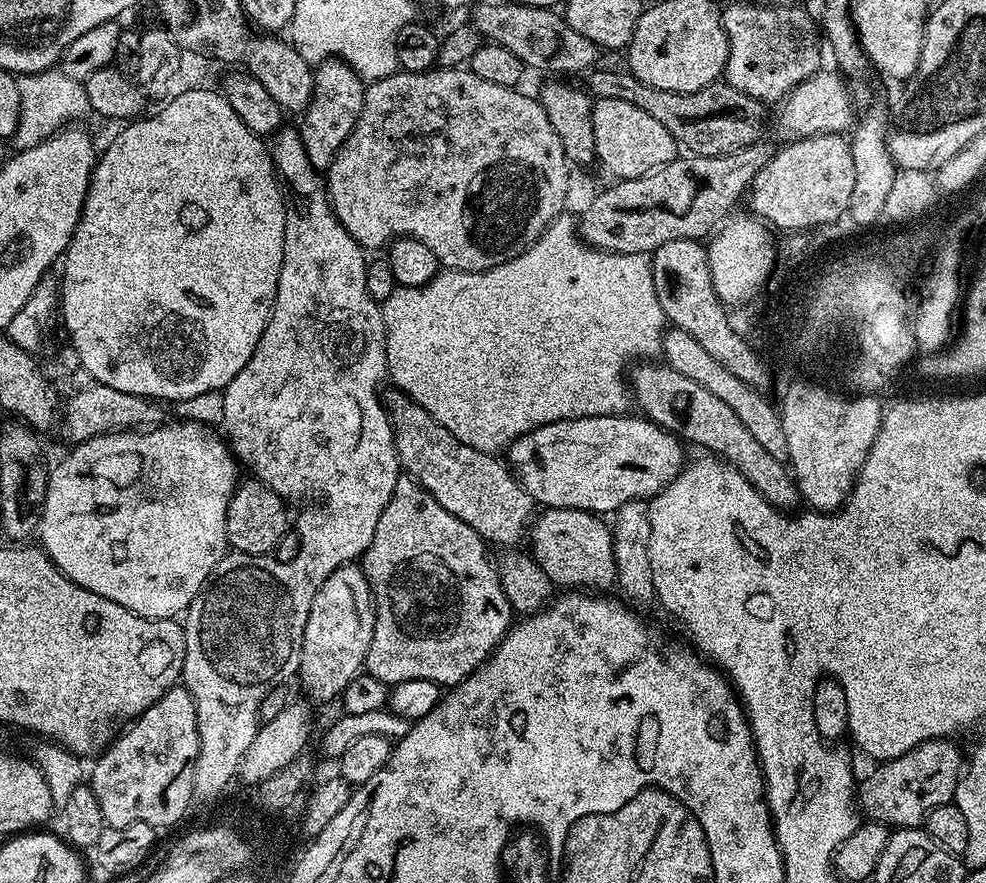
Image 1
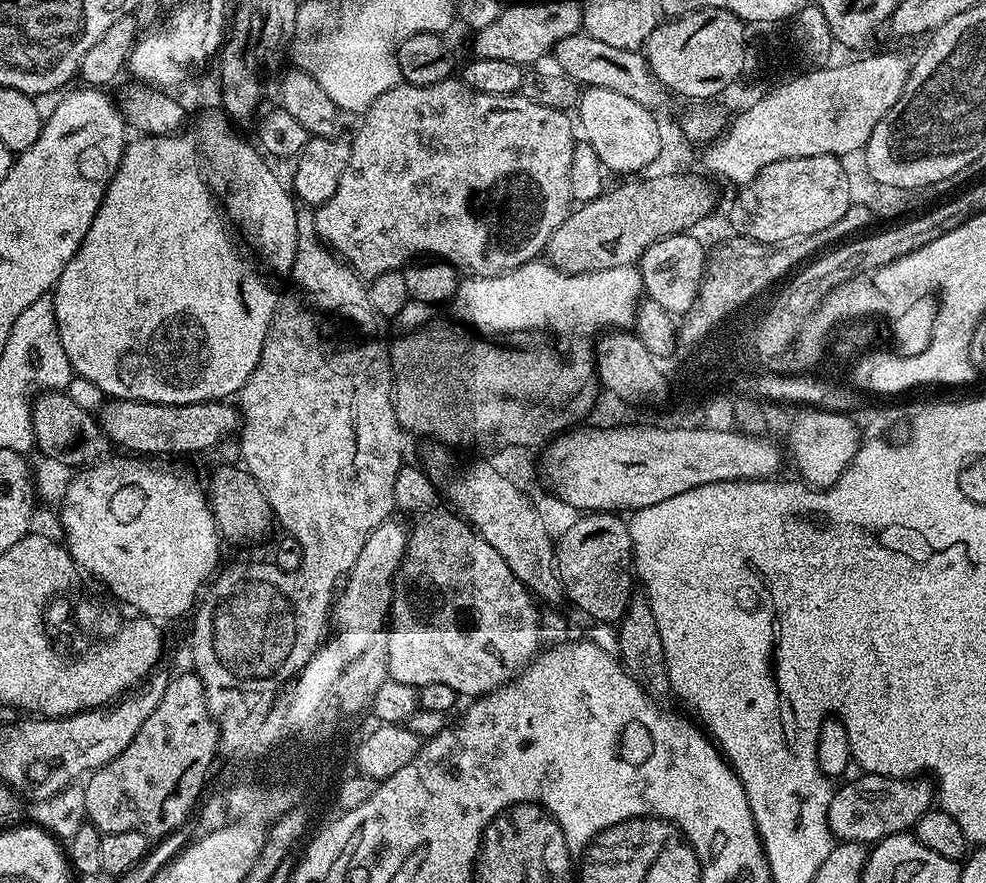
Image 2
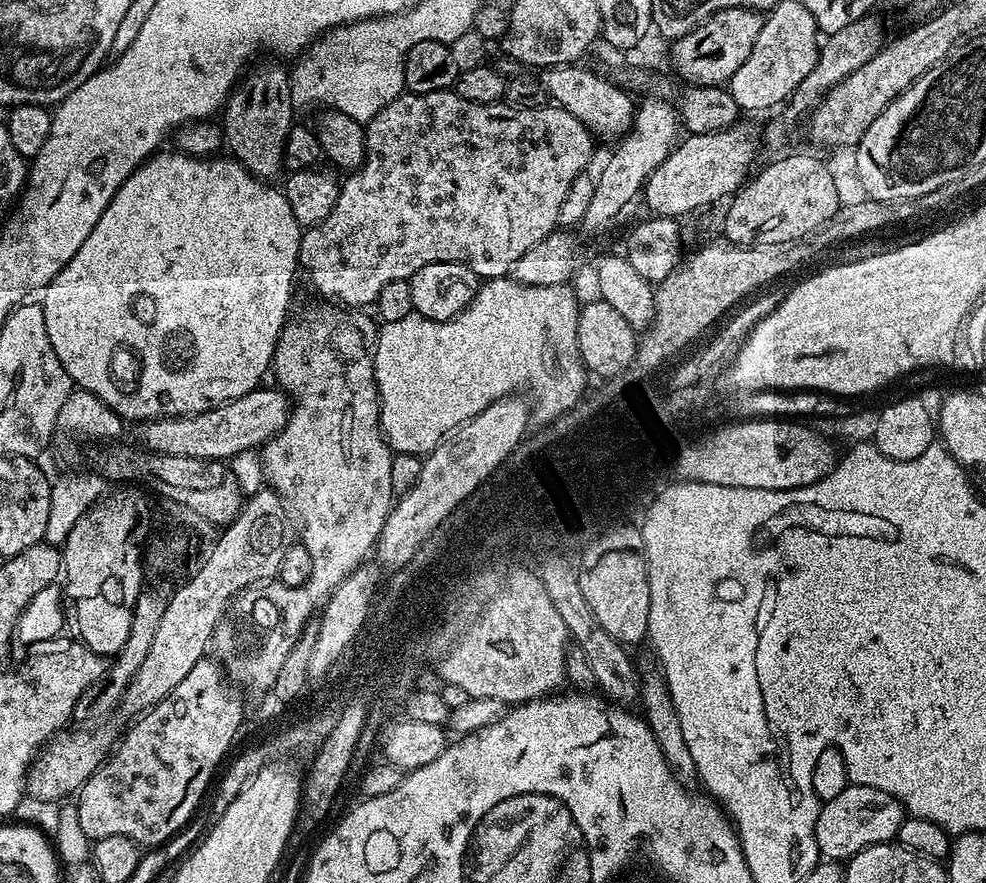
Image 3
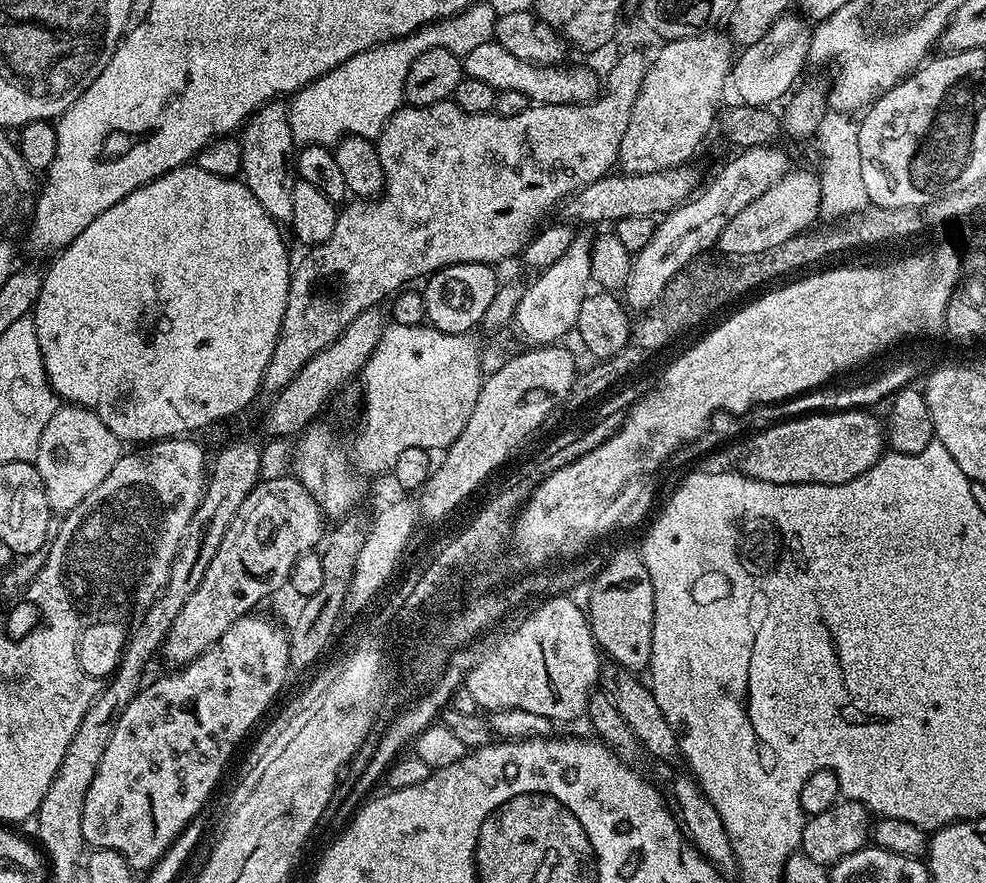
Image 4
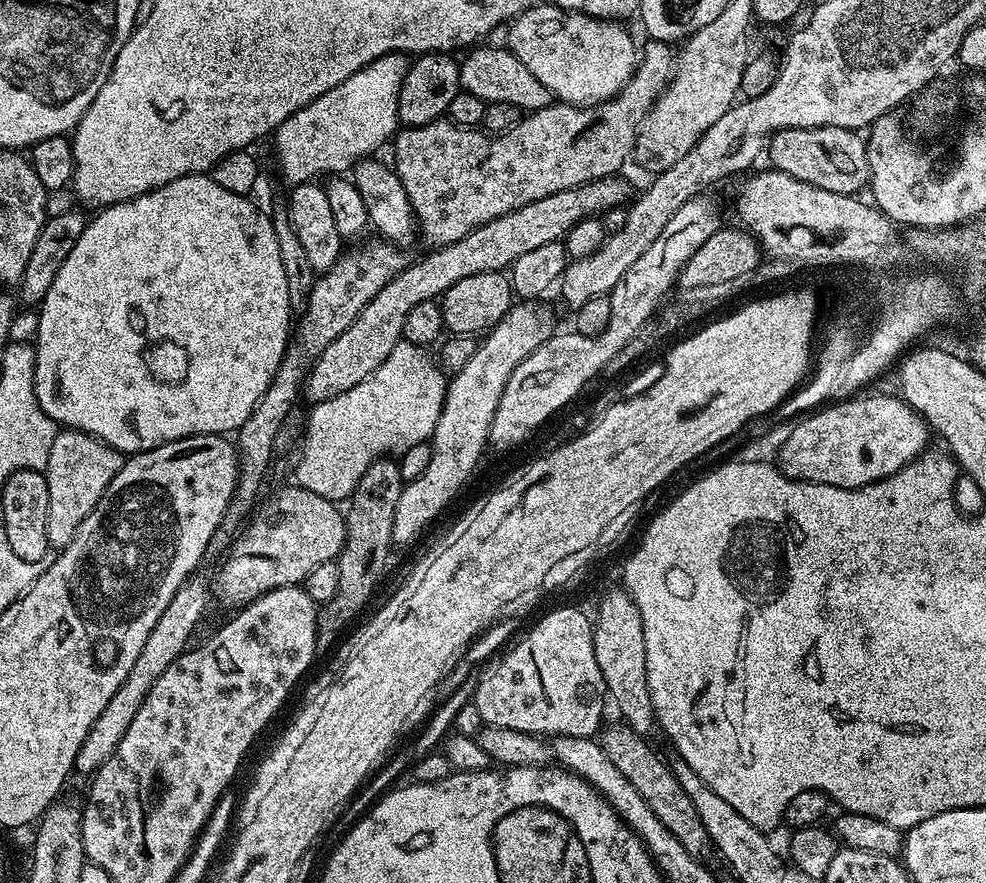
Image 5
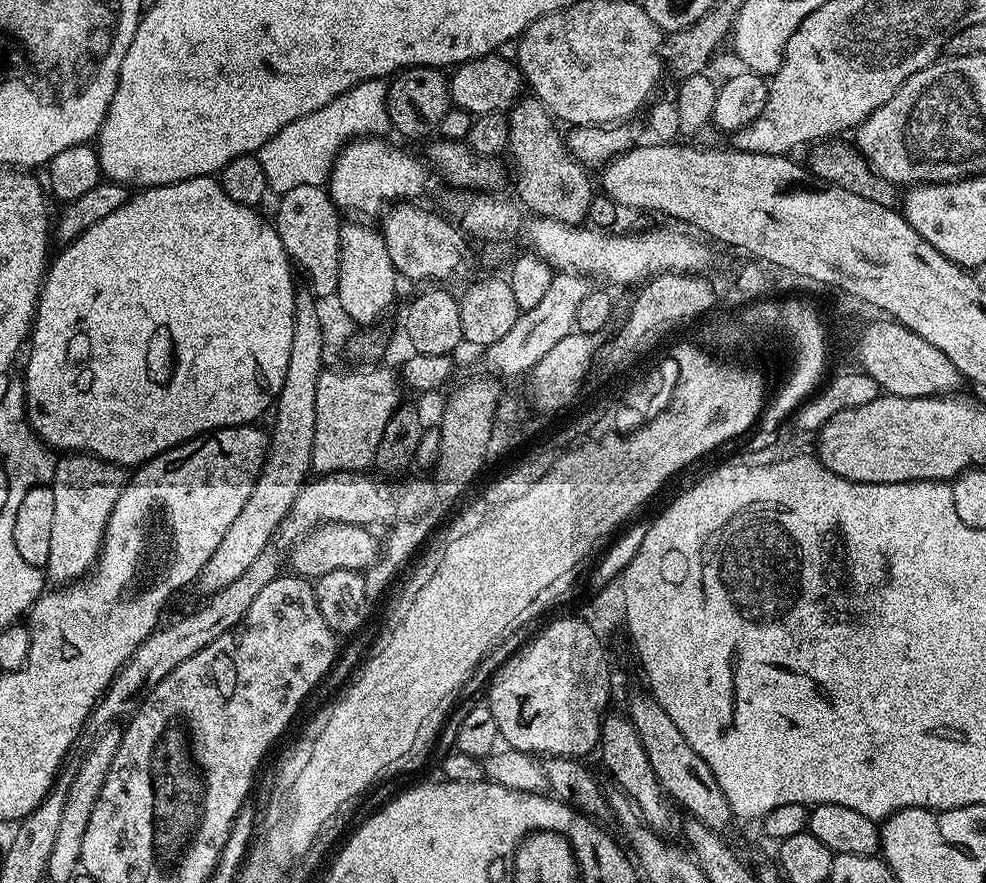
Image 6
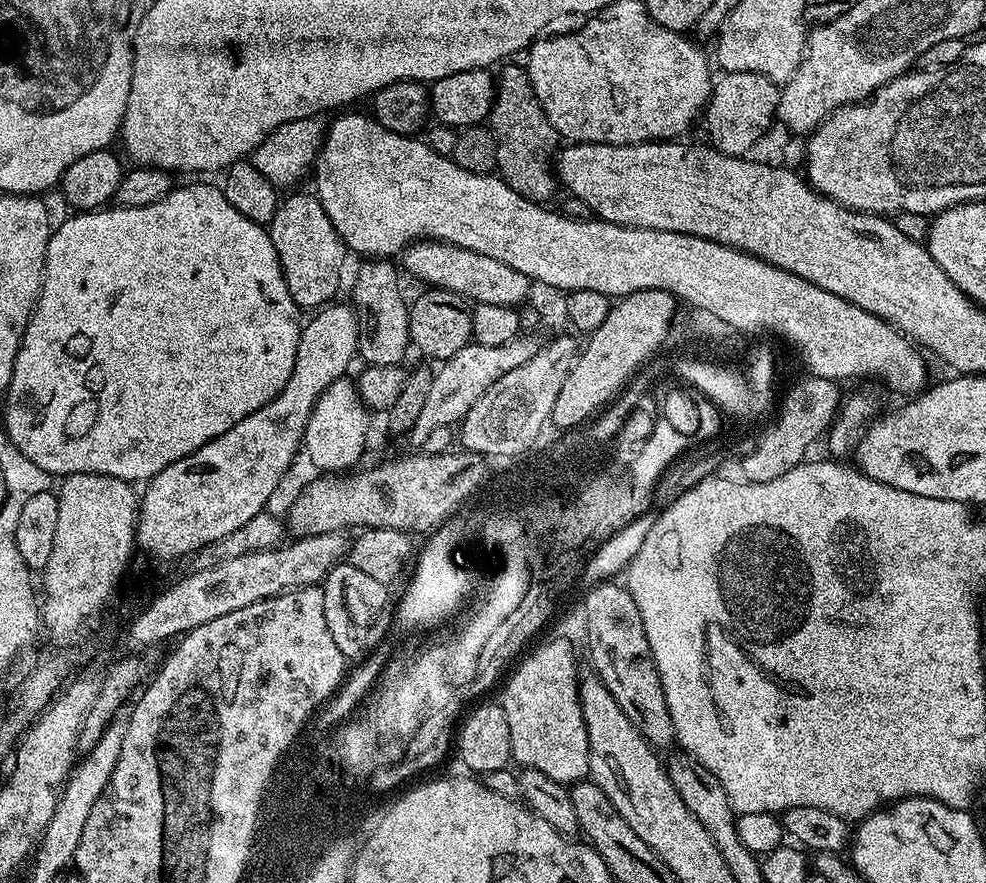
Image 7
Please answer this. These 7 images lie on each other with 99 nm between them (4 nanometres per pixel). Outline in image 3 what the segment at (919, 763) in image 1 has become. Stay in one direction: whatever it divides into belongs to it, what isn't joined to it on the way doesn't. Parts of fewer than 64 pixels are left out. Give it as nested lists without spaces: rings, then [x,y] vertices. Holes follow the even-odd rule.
[[[849,783],[838,798],[830,798],[823,801],[816,823],[816,845],[821,857],[828,862],[844,862],[861,852],[863,848],[869,848],[875,844],[886,844],[896,840],[896,832],[906,819],[906,809],[900,801],[882,790],[874,790],[874,786],[862,786],[861,784]]]

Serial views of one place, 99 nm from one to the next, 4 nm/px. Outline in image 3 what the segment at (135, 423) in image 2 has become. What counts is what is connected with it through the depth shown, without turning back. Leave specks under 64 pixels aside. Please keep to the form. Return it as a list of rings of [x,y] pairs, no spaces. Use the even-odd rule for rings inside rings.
[[[261,386],[242,398],[227,400],[222,406],[200,412],[197,416],[161,416],[159,420],[146,420],[139,425],[139,443],[150,452],[159,455],[177,455],[179,457],[231,461],[231,456],[239,452],[248,452],[251,448],[259,449],[268,443],[272,437],[278,435],[286,426],[290,411],[290,400],[279,387]]]

